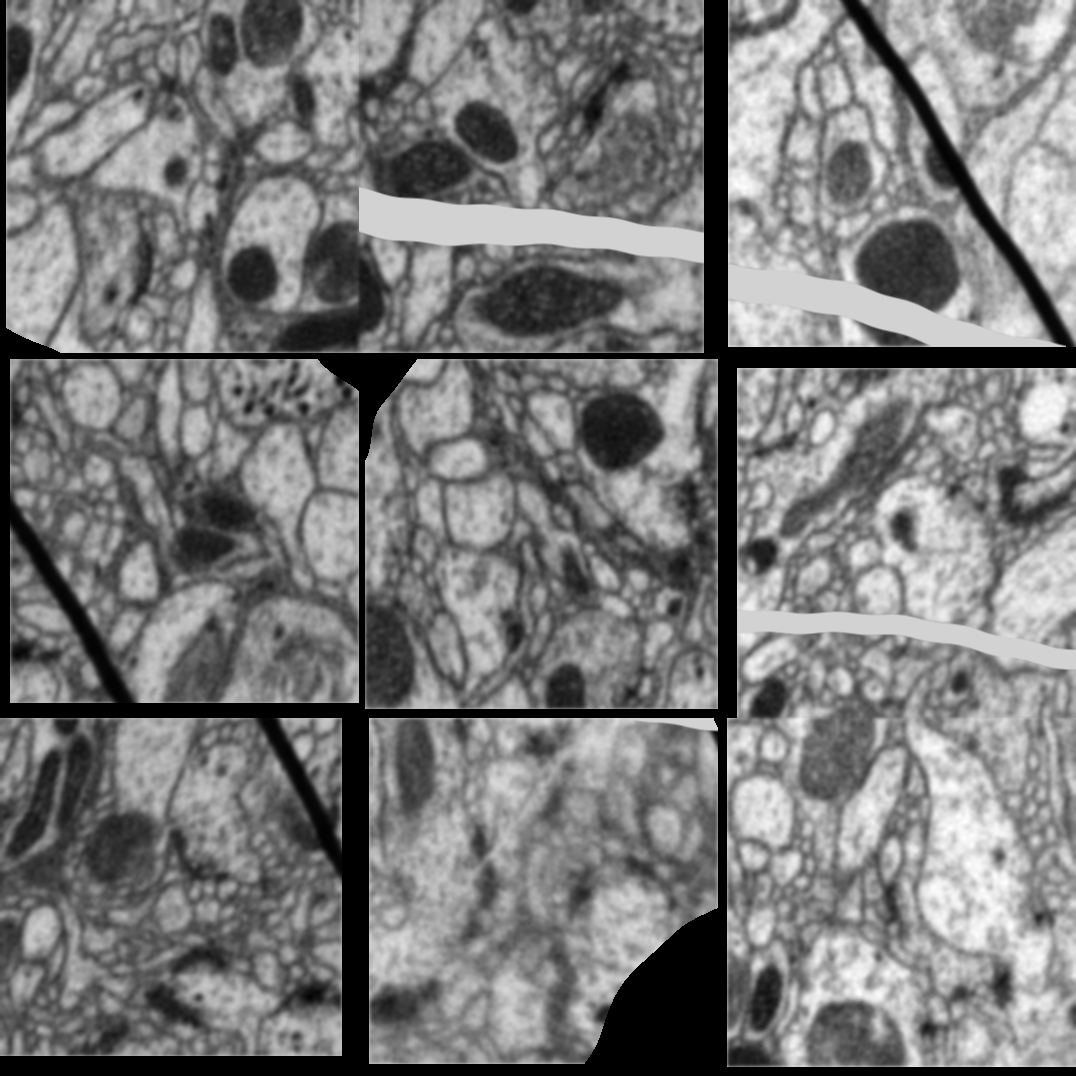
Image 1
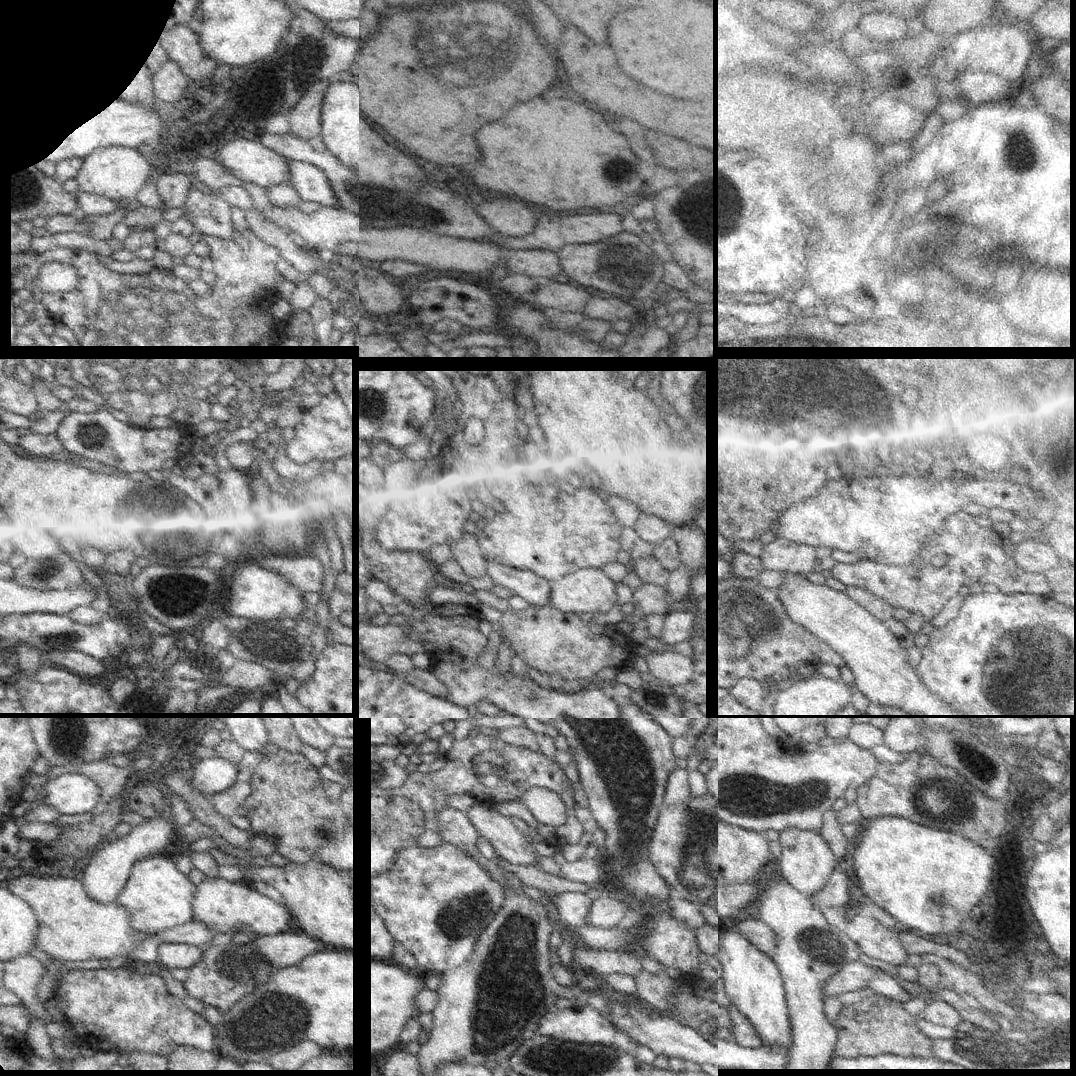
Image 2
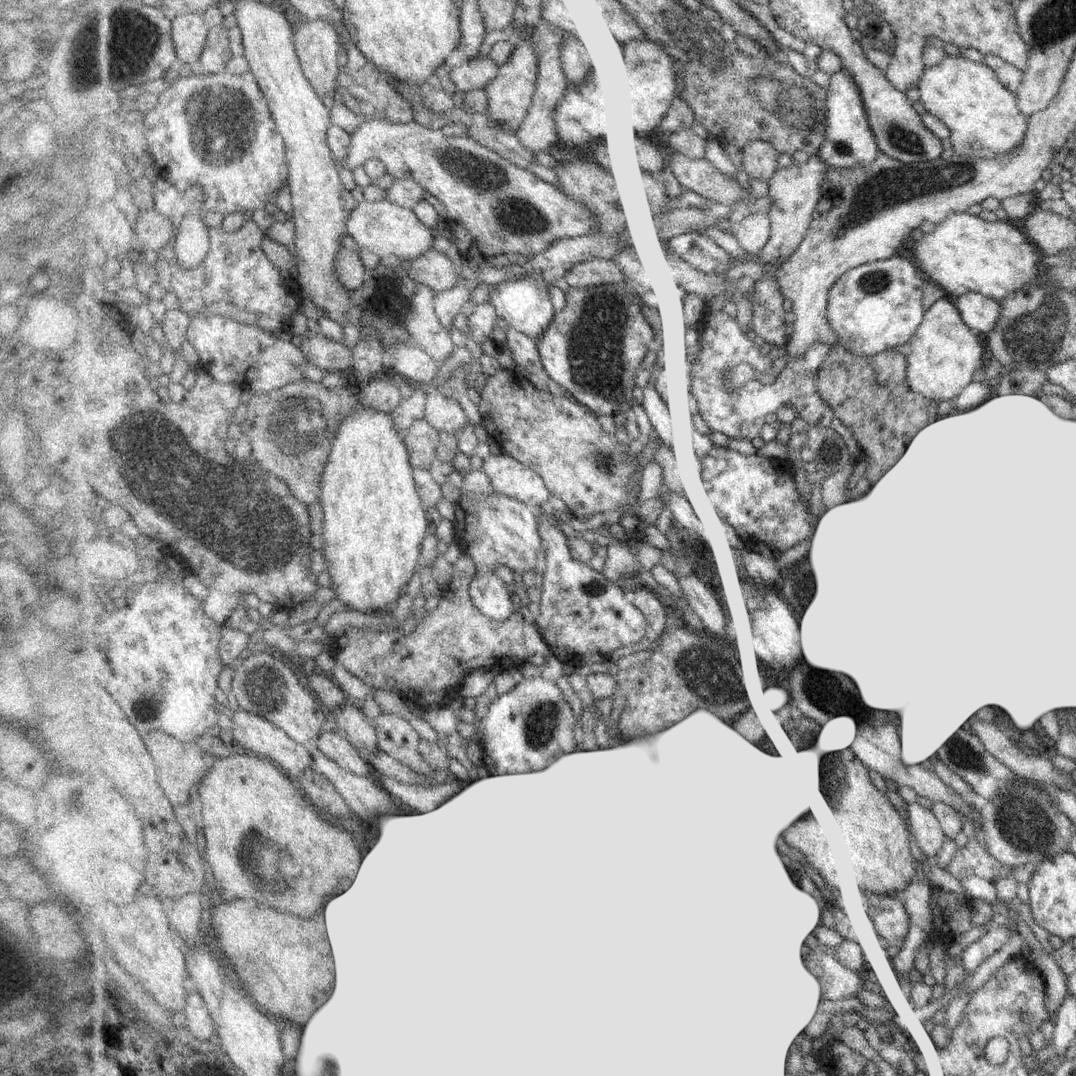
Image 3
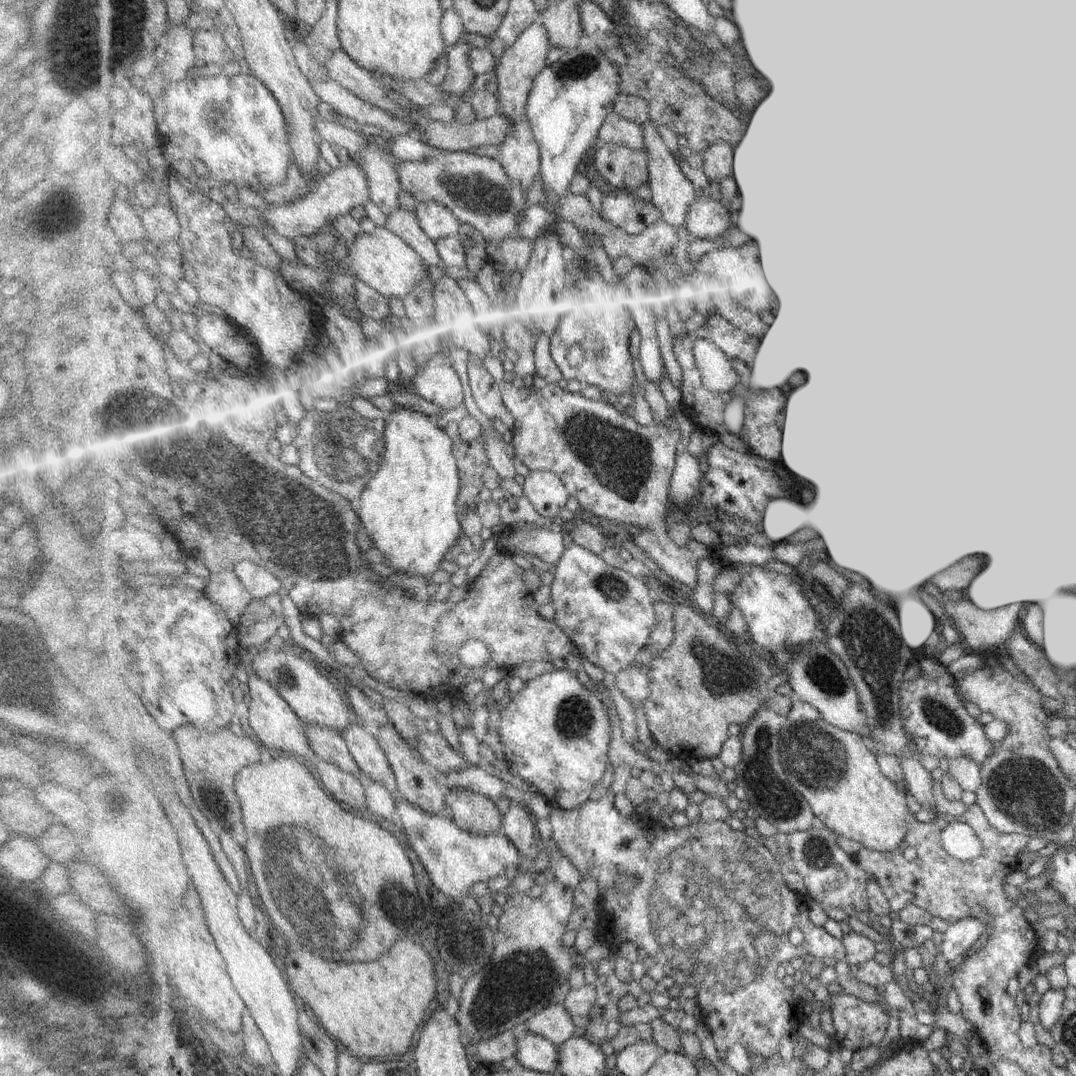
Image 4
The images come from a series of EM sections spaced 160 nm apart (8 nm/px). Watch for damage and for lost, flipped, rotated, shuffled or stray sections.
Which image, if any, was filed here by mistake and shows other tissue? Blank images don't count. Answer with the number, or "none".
none

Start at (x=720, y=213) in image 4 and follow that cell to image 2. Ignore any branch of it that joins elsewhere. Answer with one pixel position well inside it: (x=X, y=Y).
(x=571, y=908)

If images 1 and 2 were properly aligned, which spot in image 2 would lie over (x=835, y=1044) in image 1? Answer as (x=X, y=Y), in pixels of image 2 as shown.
(x=1017, y=690)

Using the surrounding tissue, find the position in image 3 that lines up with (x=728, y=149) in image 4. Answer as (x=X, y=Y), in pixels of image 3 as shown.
(x=770, y=164)

